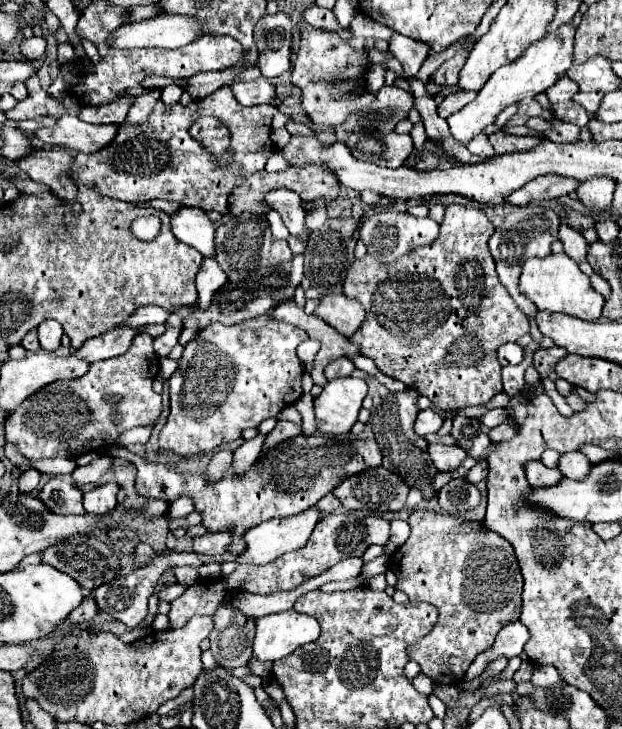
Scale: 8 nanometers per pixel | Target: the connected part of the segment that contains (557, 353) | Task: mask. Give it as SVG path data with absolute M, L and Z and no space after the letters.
M551 346L551 348L541 348L533 354L533 366L537 368L537 372L541 374L541 378L549 378L549 380L557 380L555 376L555 364L567 356L567 352L559 346Z

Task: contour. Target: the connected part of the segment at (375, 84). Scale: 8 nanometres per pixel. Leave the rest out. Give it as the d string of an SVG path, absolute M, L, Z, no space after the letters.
M371 65L366 74L367 90L376 94L385 83L385 68L382 65Z

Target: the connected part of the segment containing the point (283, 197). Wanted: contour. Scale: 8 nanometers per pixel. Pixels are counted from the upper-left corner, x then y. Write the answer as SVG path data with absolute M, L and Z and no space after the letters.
M277 188L267 192L265 196L267 204L277 210L283 218L283 224L287 226L287 230L299 238L307 238L305 232L305 212L301 210L301 198L299 194L285 190L285 188Z

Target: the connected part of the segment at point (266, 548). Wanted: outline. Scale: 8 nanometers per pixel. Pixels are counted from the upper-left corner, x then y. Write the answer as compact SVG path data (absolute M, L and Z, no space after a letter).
M313 506L301 514L295 514L295 516L289 516L289 518L273 518L273 520L267 520L263 524L257 524L255 528L249 528L243 536L245 536L245 544L247 548L243 550L243 554L237 556L237 562L247 562L247 564L267 564L275 558L279 558L281 554L285 552L291 552L291 550L299 550L307 544L307 538L311 536L315 524L319 522L321 518L321 512Z

